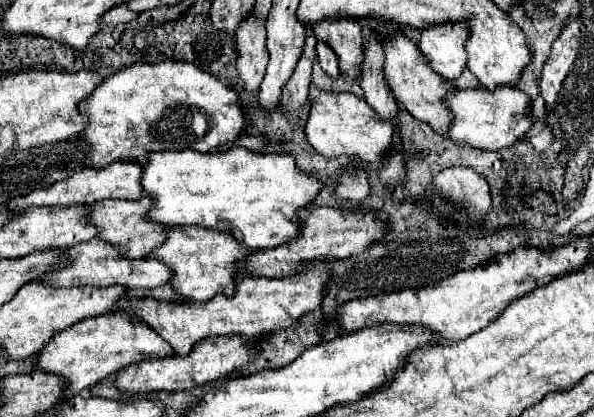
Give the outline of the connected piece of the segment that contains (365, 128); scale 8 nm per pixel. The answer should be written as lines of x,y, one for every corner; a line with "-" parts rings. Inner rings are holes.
319,92
319,96
311,102
311,118
305,126
307,142
317,154
325,158
347,156
365,164
387,160
393,150
393,130
393,122
375,116
375,110
363,98
333,92

